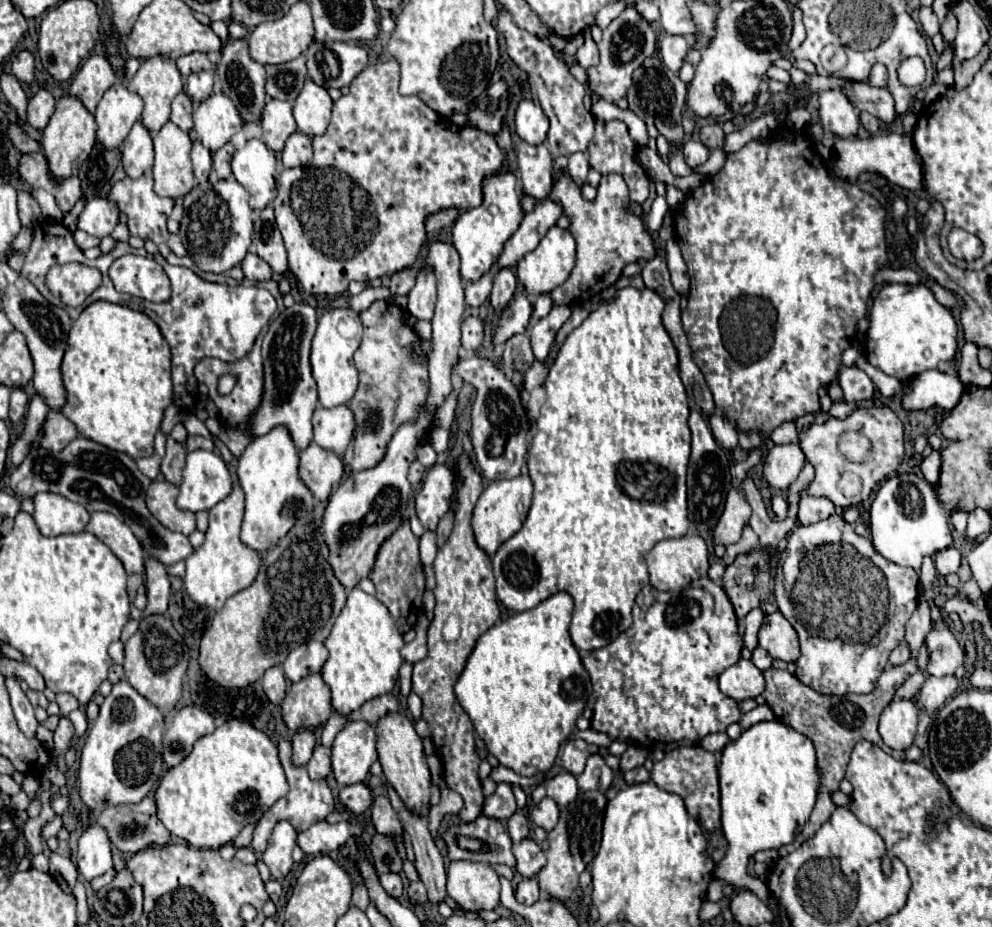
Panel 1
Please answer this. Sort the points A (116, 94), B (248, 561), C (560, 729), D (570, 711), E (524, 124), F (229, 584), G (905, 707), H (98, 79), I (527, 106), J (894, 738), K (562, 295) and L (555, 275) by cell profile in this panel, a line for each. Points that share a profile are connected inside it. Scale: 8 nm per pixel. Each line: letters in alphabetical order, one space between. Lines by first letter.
A
B F
C D
E I
G J
H
K
L

